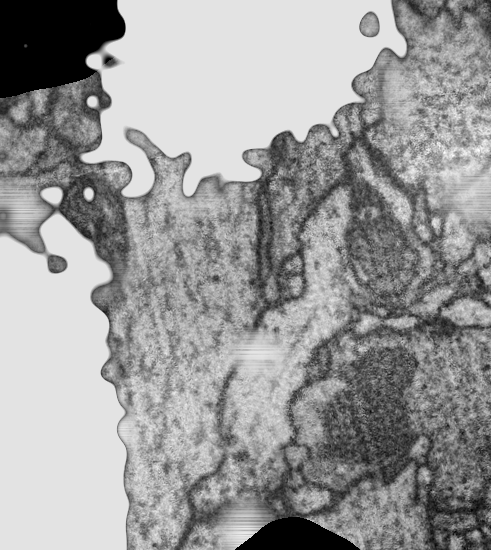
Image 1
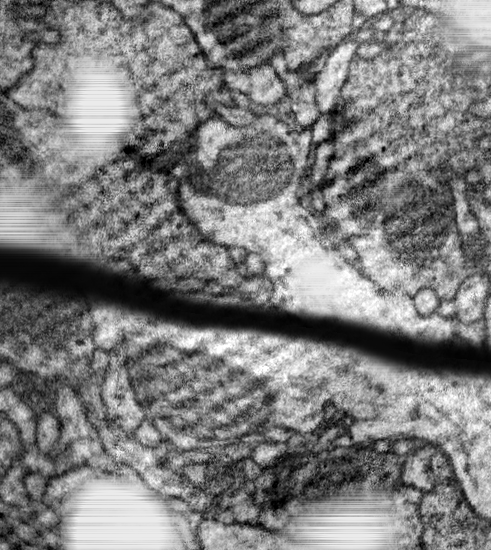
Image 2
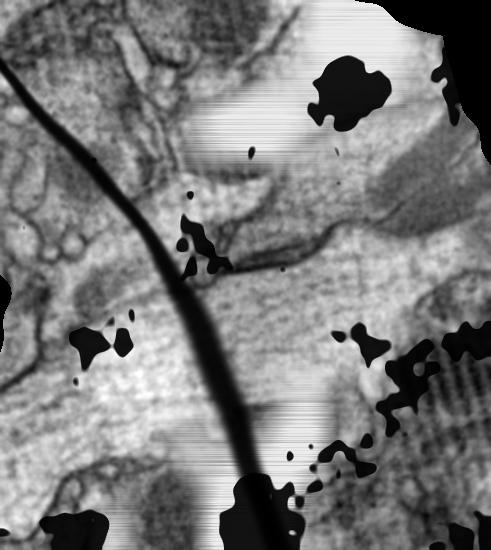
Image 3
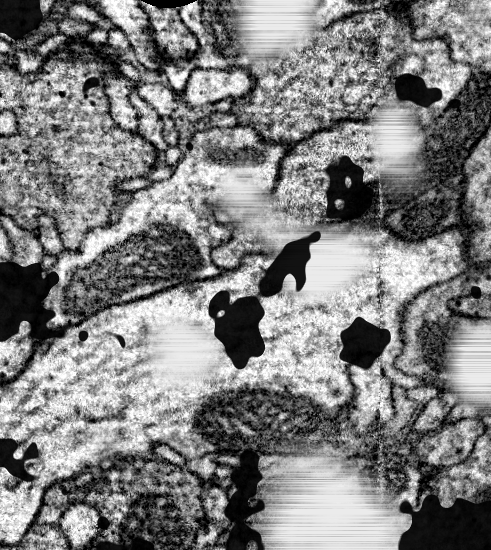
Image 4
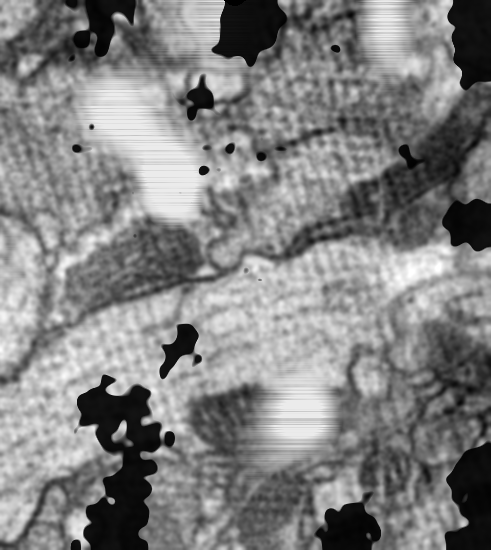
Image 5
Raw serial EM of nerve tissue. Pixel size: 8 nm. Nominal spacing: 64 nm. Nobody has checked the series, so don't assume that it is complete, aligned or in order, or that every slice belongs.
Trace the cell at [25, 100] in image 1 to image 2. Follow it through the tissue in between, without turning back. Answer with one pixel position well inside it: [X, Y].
[48, 431]

